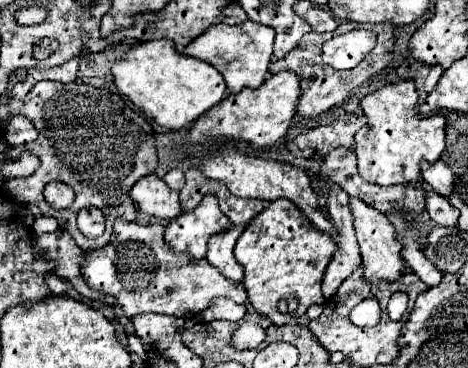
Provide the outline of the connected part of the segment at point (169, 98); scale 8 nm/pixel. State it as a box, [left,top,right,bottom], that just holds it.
[112,39,228,131]

